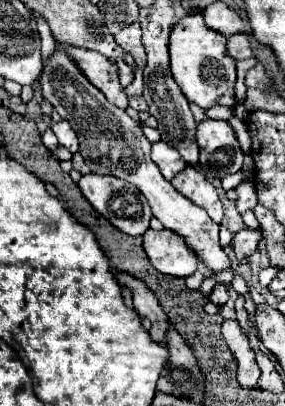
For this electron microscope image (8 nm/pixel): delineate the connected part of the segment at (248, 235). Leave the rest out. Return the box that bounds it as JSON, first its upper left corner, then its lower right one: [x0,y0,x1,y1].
[231,228,261,260]

